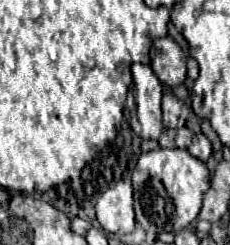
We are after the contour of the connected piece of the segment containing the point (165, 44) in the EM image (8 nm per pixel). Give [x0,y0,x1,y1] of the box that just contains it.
[150,35,186,87]

